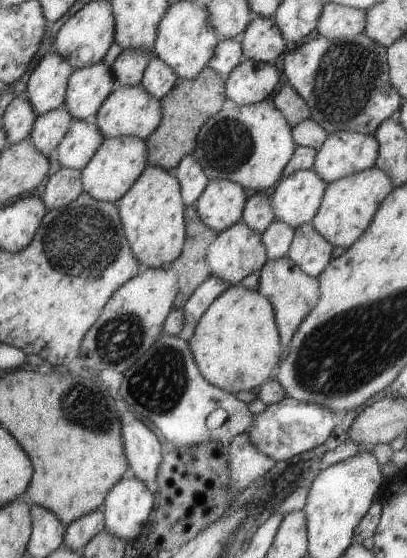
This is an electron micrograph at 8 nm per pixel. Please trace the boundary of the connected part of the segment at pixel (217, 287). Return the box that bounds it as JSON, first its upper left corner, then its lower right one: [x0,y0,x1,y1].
[178,275,231,341]

